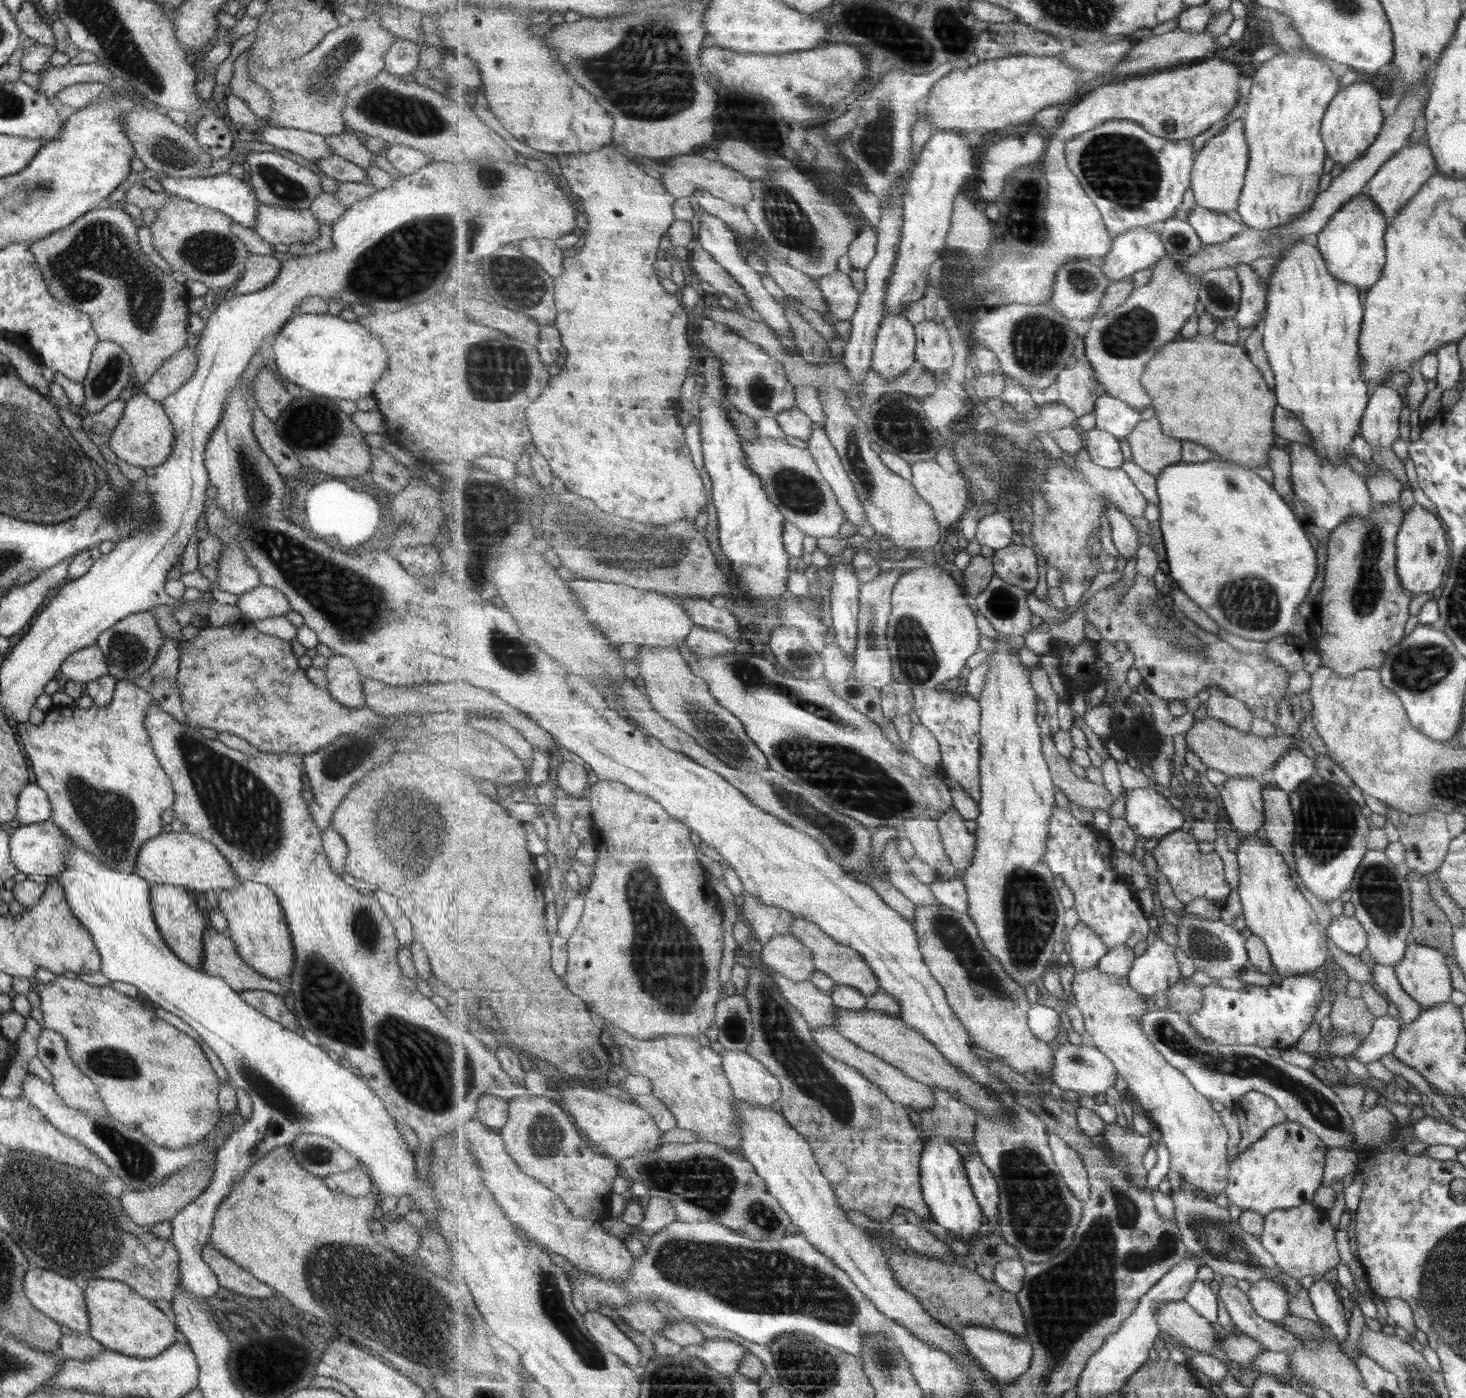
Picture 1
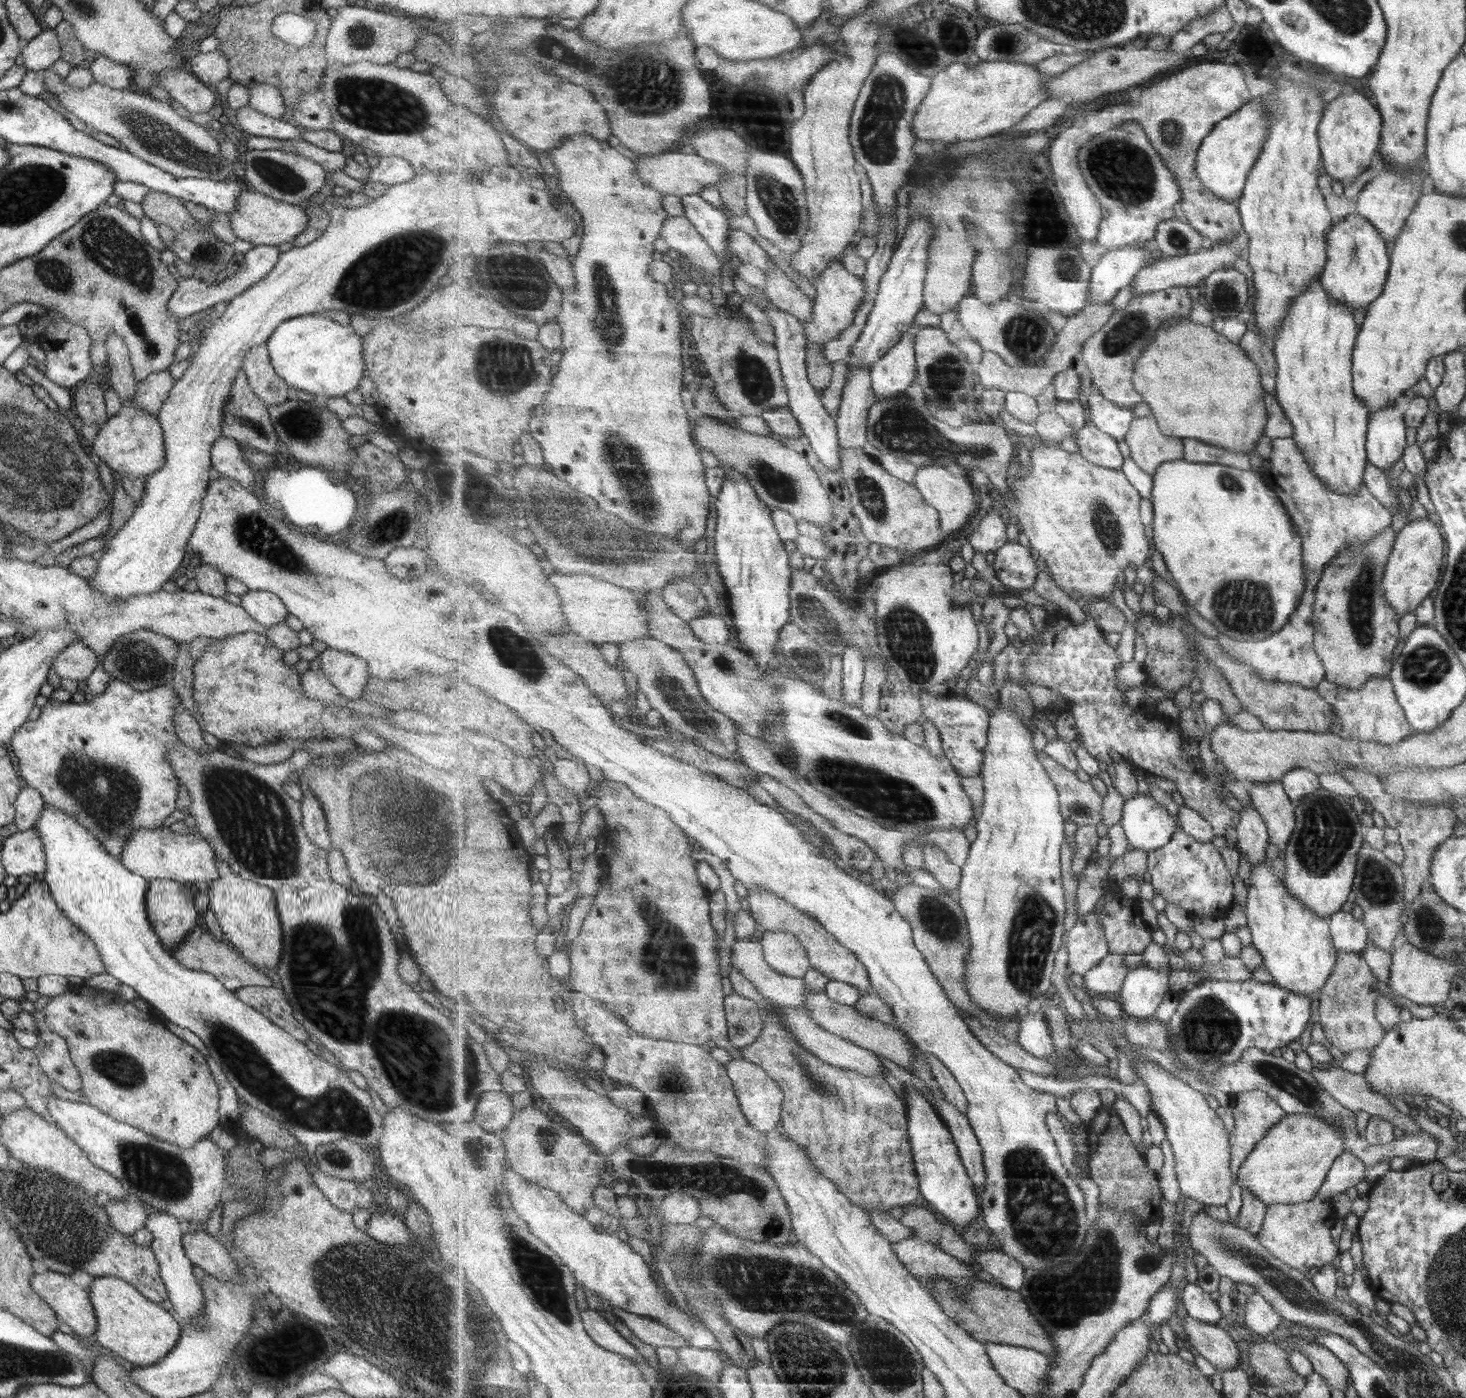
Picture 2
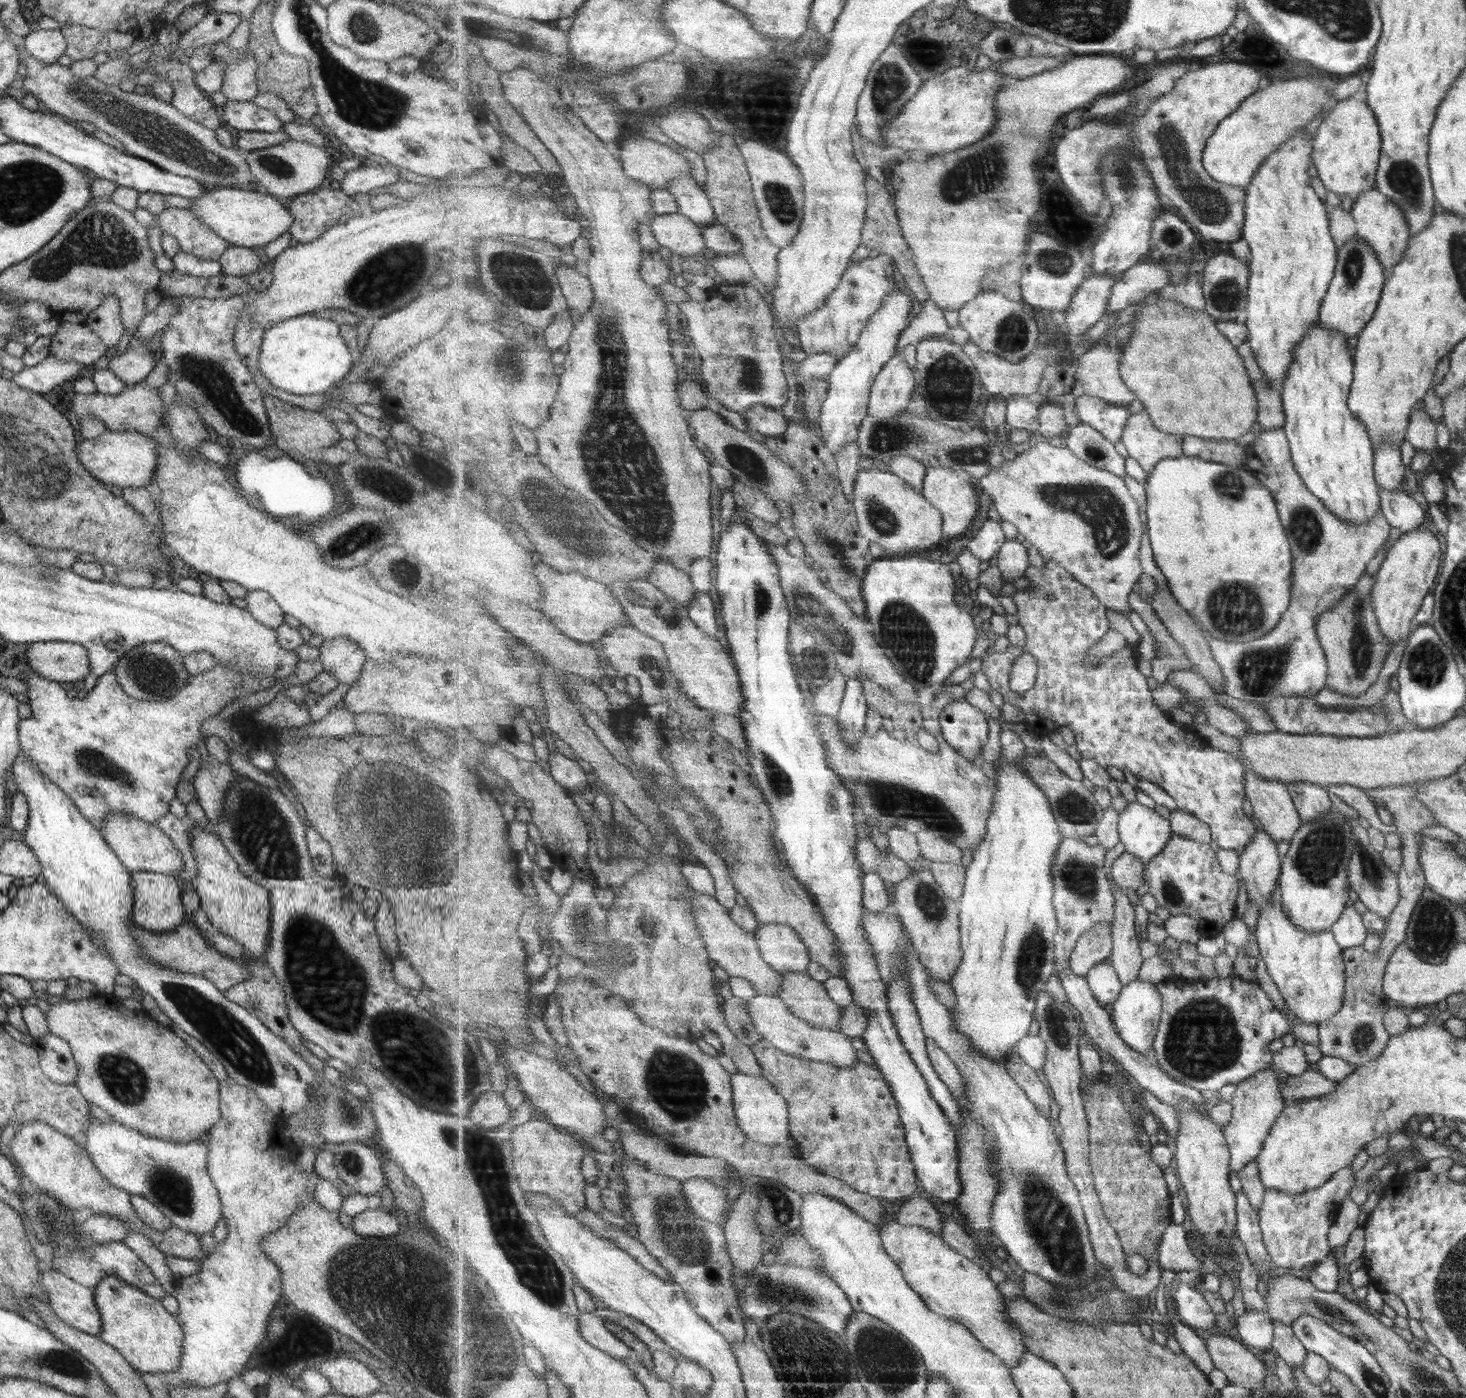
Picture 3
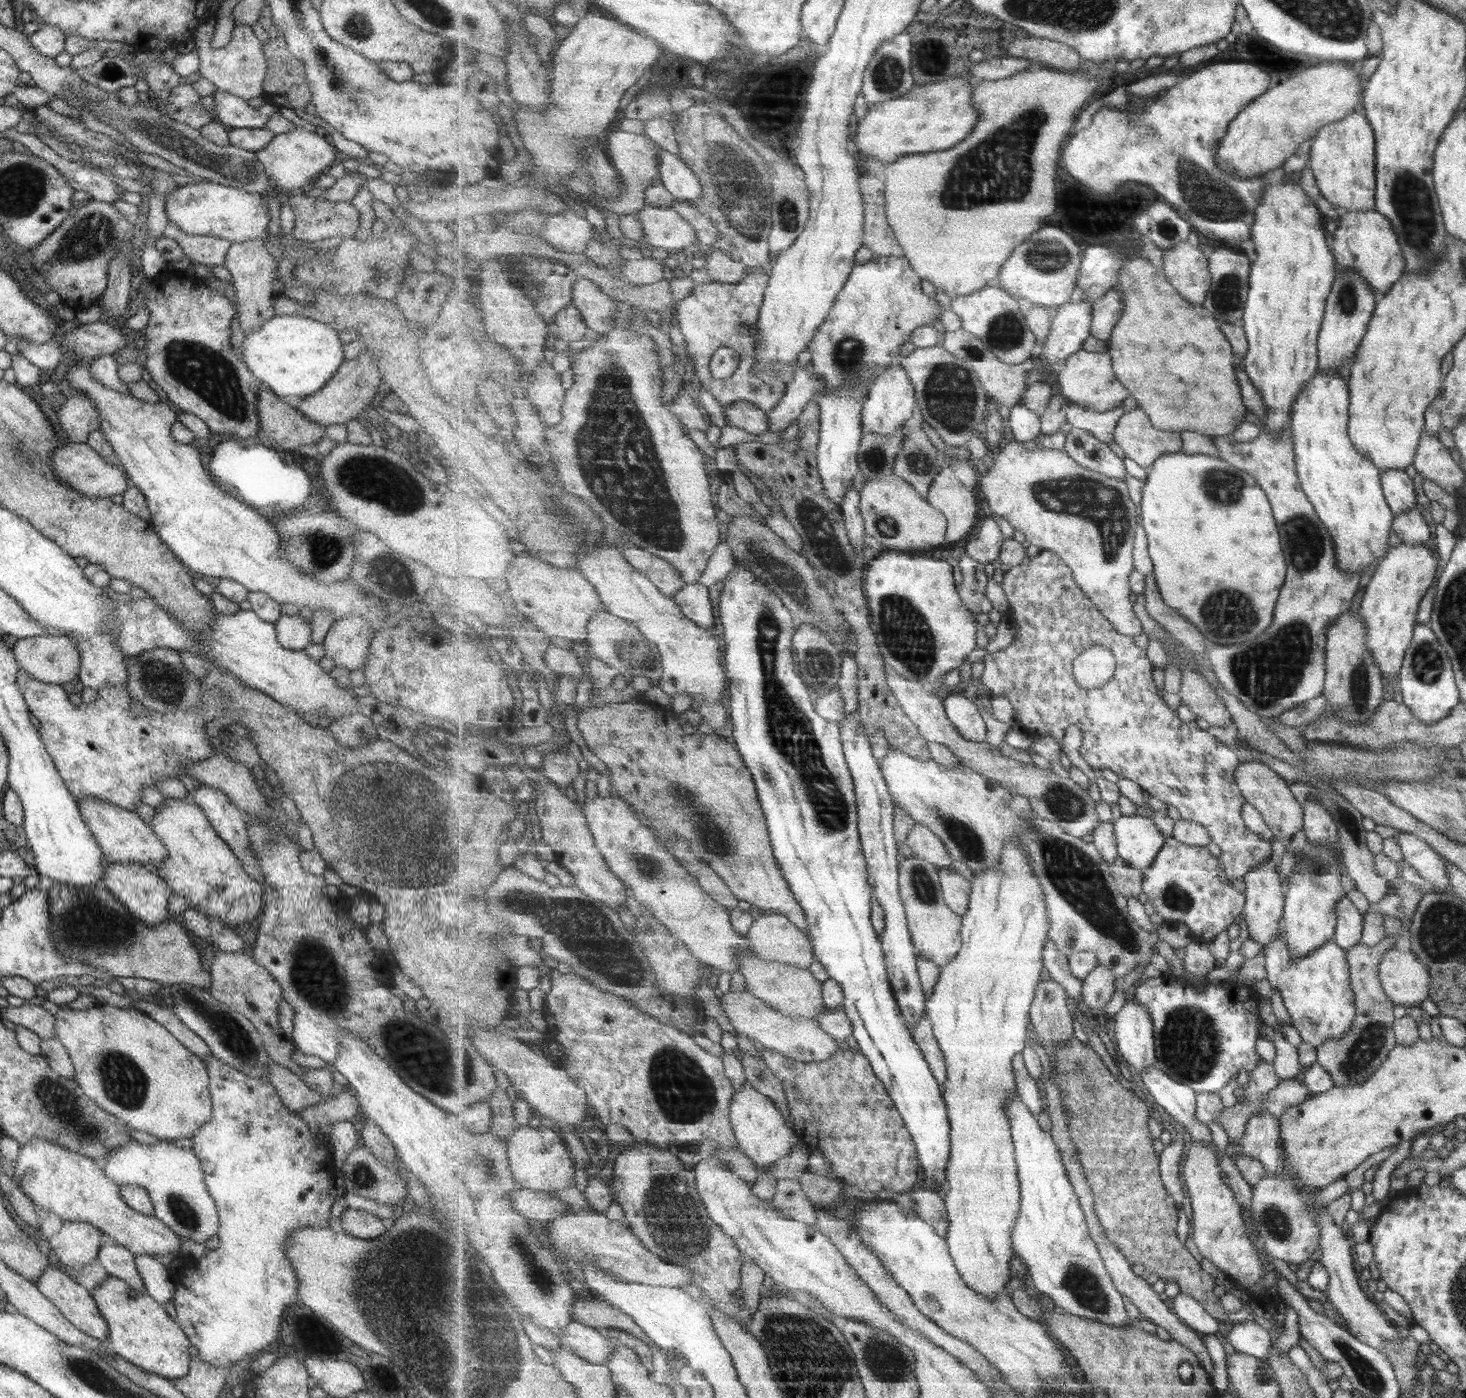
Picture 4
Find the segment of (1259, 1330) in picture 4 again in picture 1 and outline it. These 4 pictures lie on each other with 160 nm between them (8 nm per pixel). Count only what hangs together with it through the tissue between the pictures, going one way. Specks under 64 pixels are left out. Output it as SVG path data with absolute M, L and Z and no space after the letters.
M1274 1280L1254 1282L1246 1292L1249 1304L1257 1316L1263 1320L1278 1324L1288 1314L1289 1298L1286 1290Z

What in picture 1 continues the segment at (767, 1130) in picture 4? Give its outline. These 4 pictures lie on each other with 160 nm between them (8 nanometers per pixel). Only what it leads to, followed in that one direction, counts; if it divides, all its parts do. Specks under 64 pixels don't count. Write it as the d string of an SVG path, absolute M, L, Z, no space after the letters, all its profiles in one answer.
M747 1051L723 1052L724 1069L736 1098L758 1106L773 1106L782 1097L780 1079Z

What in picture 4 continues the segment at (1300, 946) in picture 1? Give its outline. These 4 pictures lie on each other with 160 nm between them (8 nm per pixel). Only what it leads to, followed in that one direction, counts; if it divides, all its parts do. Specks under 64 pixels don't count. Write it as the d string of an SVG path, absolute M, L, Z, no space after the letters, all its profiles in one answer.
M1279 932L1268 945L1263 946L1261 954L1264 956L1265 978L1271 989L1275 989L1281 997L1283 1006L1290 1016L1290 1024L1298 1032L1301 1041L1316 1047L1328 1038L1337 1040L1344 1036L1346 1030L1351 1026L1355 1005L1353 992L1349 986L1344 949L1337 946L1332 940L1328 940L1325 944L1312 950L1307 956L1296 956L1291 953L1291 949Z

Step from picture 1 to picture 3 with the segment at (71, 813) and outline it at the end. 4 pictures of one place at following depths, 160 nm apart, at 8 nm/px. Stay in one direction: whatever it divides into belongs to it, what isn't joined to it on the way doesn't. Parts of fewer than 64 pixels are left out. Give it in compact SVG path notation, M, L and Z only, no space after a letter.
M216 664L211 670L199 673L197 675L190 676L188 681L181 687L181 690L177 691L175 696L171 698L163 698L159 702L149 702L148 700L137 700L131 698L128 694L125 694L119 683L117 682L115 673L109 671L102 674L96 682L96 685L87 693L86 698L78 699L72 693L64 691L63 688L57 682L41 678L38 674L32 672L21 672L19 674L21 680L27 684L26 700L31 709L31 715L27 718L21 719L18 723L18 739L20 752L23 753L33 764L35 769L39 769L44 777L47 777L55 786L58 786L67 797L73 801L73 804L79 809L79 812L97 829L100 830L100 824L105 815L109 813L125 813L131 816L140 818L142 821L149 824L157 824L158 818L168 812L169 802L175 798L175 787L180 780L181 772L183 768L189 764L189 758L187 757L187 751L195 746L196 749L203 750L205 737L202 736L198 727L204 721L204 718L208 716L214 716L219 711L232 702L234 696L243 696L256 692L258 689L262 689L266 681L260 681L260 676L246 677L245 675L238 675L235 671L232 671L229 667L225 667L221 664Z

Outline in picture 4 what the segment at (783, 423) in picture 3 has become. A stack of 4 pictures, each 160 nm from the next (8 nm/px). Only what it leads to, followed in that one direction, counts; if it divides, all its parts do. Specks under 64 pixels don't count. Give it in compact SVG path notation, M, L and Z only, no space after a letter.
M739 401L731 406L724 408L728 424L731 427L737 427L753 436L769 433L769 414L763 411L759 406Z

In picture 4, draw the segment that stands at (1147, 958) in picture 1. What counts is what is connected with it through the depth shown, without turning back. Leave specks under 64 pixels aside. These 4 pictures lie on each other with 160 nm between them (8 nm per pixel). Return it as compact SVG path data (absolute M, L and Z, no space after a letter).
M1130 994L1124 1007L1117 1013L1114 1036L1121 1056L1139 1074L1156 1064L1158 1059L1156 1057L1156 1031L1151 1010L1148 1010L1148 1006L1137 1003L1132 994Z

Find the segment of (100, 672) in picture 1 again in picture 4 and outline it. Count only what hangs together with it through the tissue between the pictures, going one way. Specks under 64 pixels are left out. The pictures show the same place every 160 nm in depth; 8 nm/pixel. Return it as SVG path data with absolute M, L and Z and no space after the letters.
M41 635L17 639L12 652L18 668L23 669L31 678L53 686L70 682L80 667L79 653L73 641L65 635Z

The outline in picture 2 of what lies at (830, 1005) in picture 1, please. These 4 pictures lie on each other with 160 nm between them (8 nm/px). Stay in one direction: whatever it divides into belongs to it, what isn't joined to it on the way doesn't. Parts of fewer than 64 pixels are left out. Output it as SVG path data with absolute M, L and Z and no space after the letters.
M736 939L731 951L732 966L738 969L741 975L745 975L748 980L751 980L766 1000L771 1000L779 1005L806 1006L807 994L810 989L807 982L803 978L794 978L793 975L784 975L775 970L767 962L764 946L760 942L752 942L750 939Z

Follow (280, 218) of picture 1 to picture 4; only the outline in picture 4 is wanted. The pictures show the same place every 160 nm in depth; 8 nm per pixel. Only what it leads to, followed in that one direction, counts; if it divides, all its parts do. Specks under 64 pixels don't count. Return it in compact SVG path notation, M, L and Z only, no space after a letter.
M198 181L177 186L168 193L164 201L164 211L168 222L172 222L181 232L191 235L215 236L232 243L264 238L269 217L266 205L261 200L262 194L243 192L228 186L221 186L209 181Z

